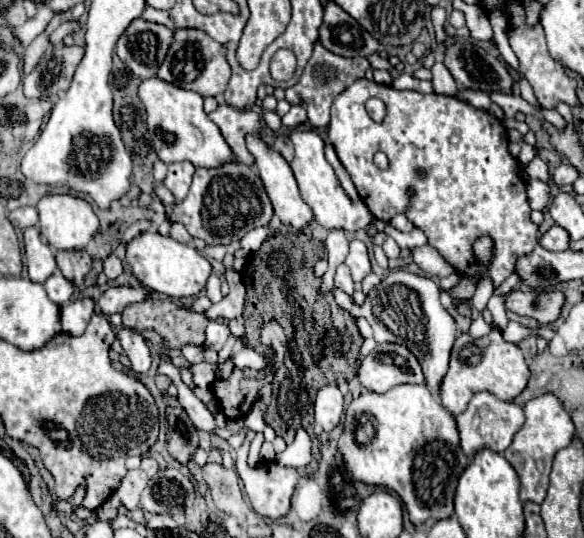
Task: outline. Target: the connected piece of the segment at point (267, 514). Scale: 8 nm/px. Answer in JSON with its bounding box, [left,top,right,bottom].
[236,436,298,520]

